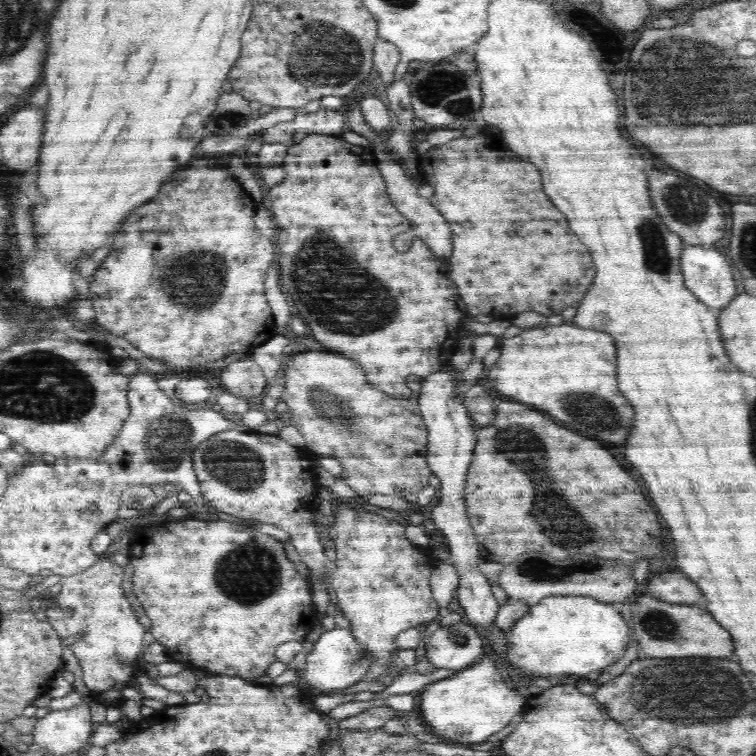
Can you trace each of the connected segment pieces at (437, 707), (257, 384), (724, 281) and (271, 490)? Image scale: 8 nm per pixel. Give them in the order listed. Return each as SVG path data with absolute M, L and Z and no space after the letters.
M484 655L469 668L426 685L420 696L420 708L424 722L436 730L434 734L468 747L478 742L487 742L492 734L506 728L512 718L524 707L526 697L520 695L510 680L502 677L502 669L492 656Z
M238 360L220 372L223 389L244 398L254 398L266 393L269 384L262 369L252 360Z
M685 245L680 252L680 270L686 288L717 312L737 294L730 268L724 255L708 246Z
M224 430L224 432L212 434L210 439L206 438L206 442L200 443L192 453L192 460L200 483L200 491L204 497L203 504L236 516L236 518L252 518L257 522L274 524L274 526L282 528L290 537L289 542L296 548L300 560L311 572L316 573L329 586L330 590L330 579L324 576L327 572L326 564L330 561L326 556L322 540L320 540L320 532L318 532L318 526L324 520L319 517L314 518L312 513L314 511L312 500L317 496L320 487L317 466L314 466L310 462L310 458L306 458L302 452L304 450L298 450L279 435Z

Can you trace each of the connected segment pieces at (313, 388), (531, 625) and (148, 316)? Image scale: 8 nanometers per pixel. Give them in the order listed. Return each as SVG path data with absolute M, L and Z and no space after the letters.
M298 352L290 358L290 366L284 365L285 389L282 399L290 410L289 424L297 428L304 437L305 448L318 452L320 456L333 456L342 465L341 478L359 495L396 494L400 492L420 492L428 485L432 469L426 463L428 429L420 412L418 398L423 380L411 375L406 379L412 391L409 397L400 398L376 390L366 380L364 370L344 358L342 354L330 352Z
M546 596L539 604L532 605L530 612L510 626L508 634L510 662L524 672L532 674L574 674L585 677L594 670L602 671L616 664L630 646L630 627L615 604L604 603L584 596Z
M194 166L188 170L176 172L172 182L168 182L160 188L158 196L154 196L148 204L144 204L144 208L136 208L136 212L132 216L128 216L128 224L124 224L124 228L120 228L120 232L114 238L110 256L104 260L104 266L94 274L94 279L89 284L89 298L96 312L94 319L97 324L104 326L108 330L107 332L128 340L130 344L142 350L144 356L162 360L168 366L178 366L178 368L204 366L204 364L222 360L232 352L242 352L242 350L250 350L250 348L254 350L256 346L262 346L268 338L272 338L276 334L276 322L274 322L274 316L270 312L270 306L268 306L266 294L264 294L266 272L270 270L272 262L276 260L274 258L276 252L274 252L274 244L256 232L254 222L252 222L254 214L256 214L256 206L254 206L250 194L246 190L242 190L242 186L220 166L216 166L216 168Z

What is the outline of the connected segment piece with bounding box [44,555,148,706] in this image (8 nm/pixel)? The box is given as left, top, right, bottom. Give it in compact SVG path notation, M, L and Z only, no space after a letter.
M101 555L100 560L86 568L85 572L62 578L62 591L53 600L44 603L46 621L52 625L59 639L79 636L68 649L79 660L85 685L92 690L96 702L106 706L118 706L116 702L104 700L114 700L120 688L129 686L130 674L134 674L138 656L145 648L144 634L148 632L140 624L122 589L124 576L124 568L120 564Z

